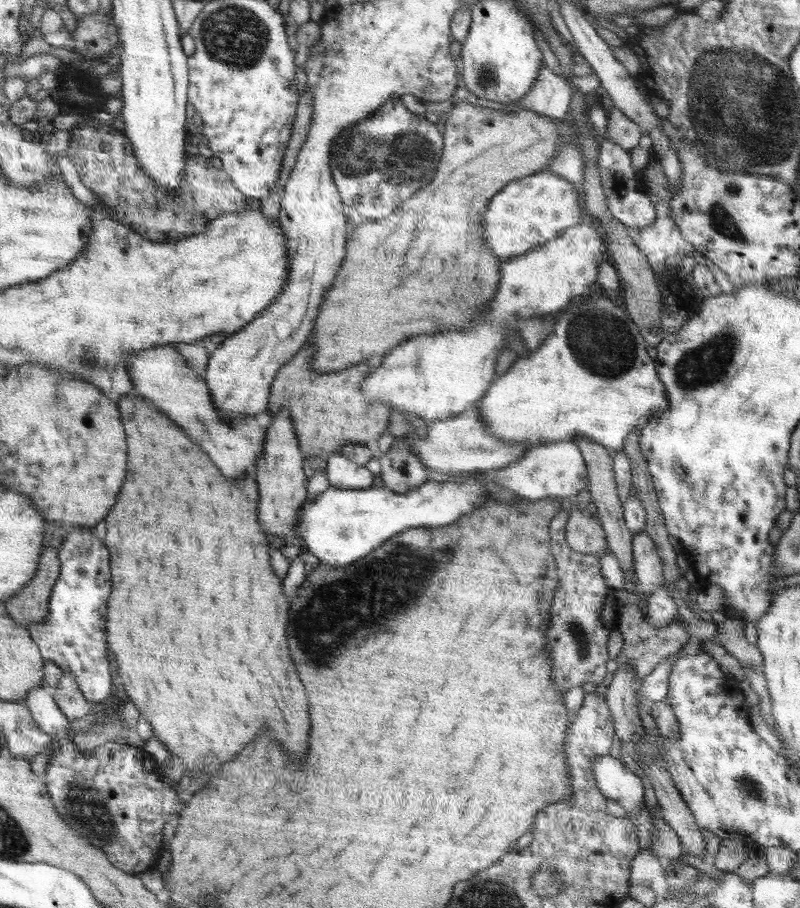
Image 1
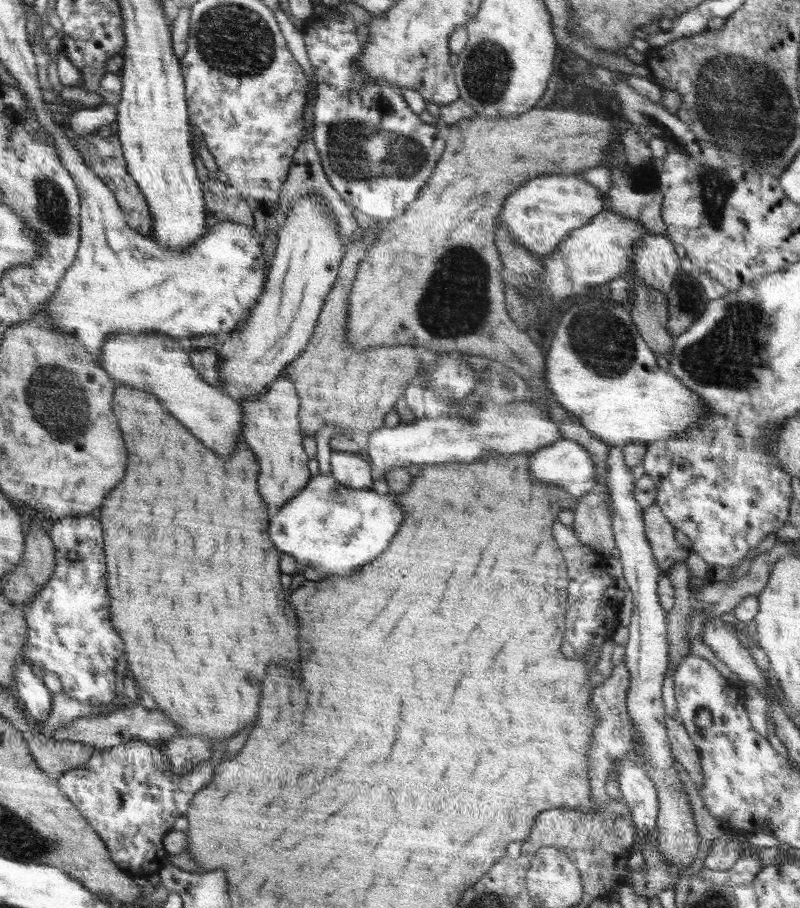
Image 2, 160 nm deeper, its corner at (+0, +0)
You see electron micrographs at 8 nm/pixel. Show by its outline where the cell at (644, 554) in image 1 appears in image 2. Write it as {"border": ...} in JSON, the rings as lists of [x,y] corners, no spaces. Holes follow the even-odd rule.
{"border":[[[656,502],[643,510],[642,518],[646,542],[652,548],[652,556],[658,563],[658,570],[662,577],[667,574],[674,563],[684,562],[690,550],[682,548],[682,545],[676,542],[675,526],[664,516]]]}

